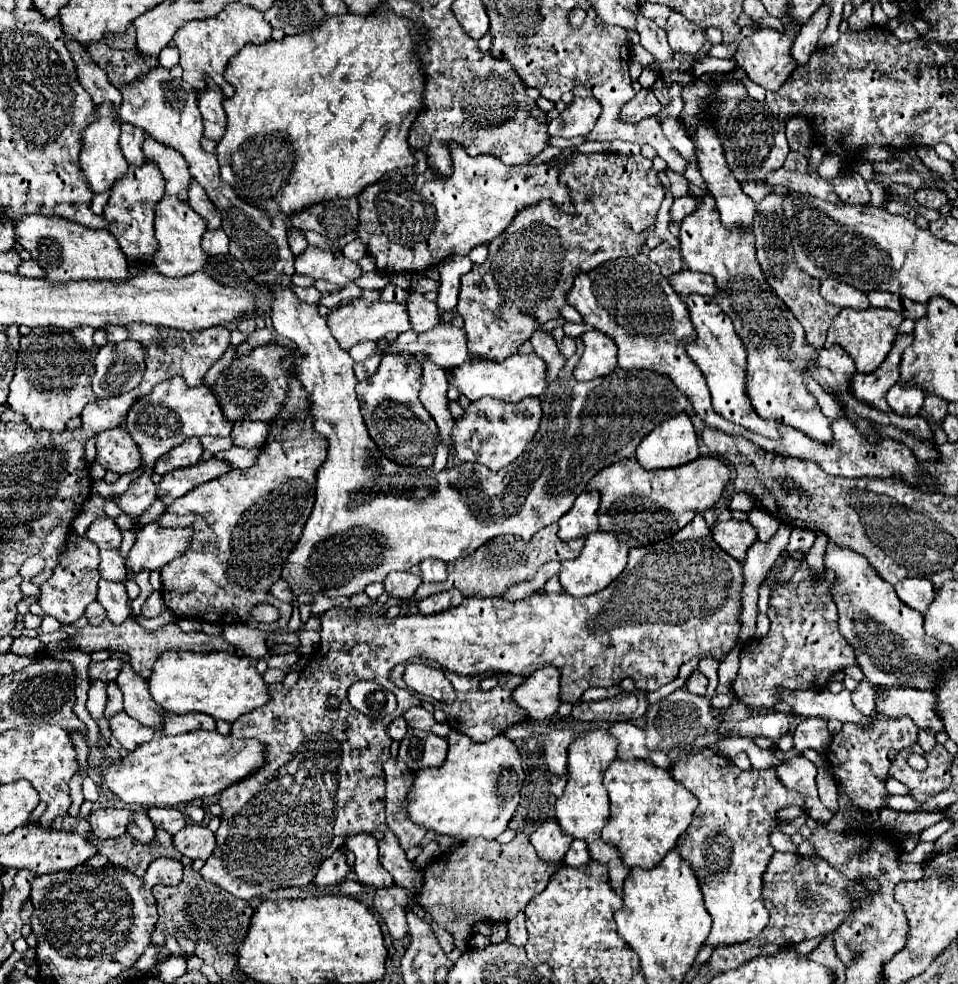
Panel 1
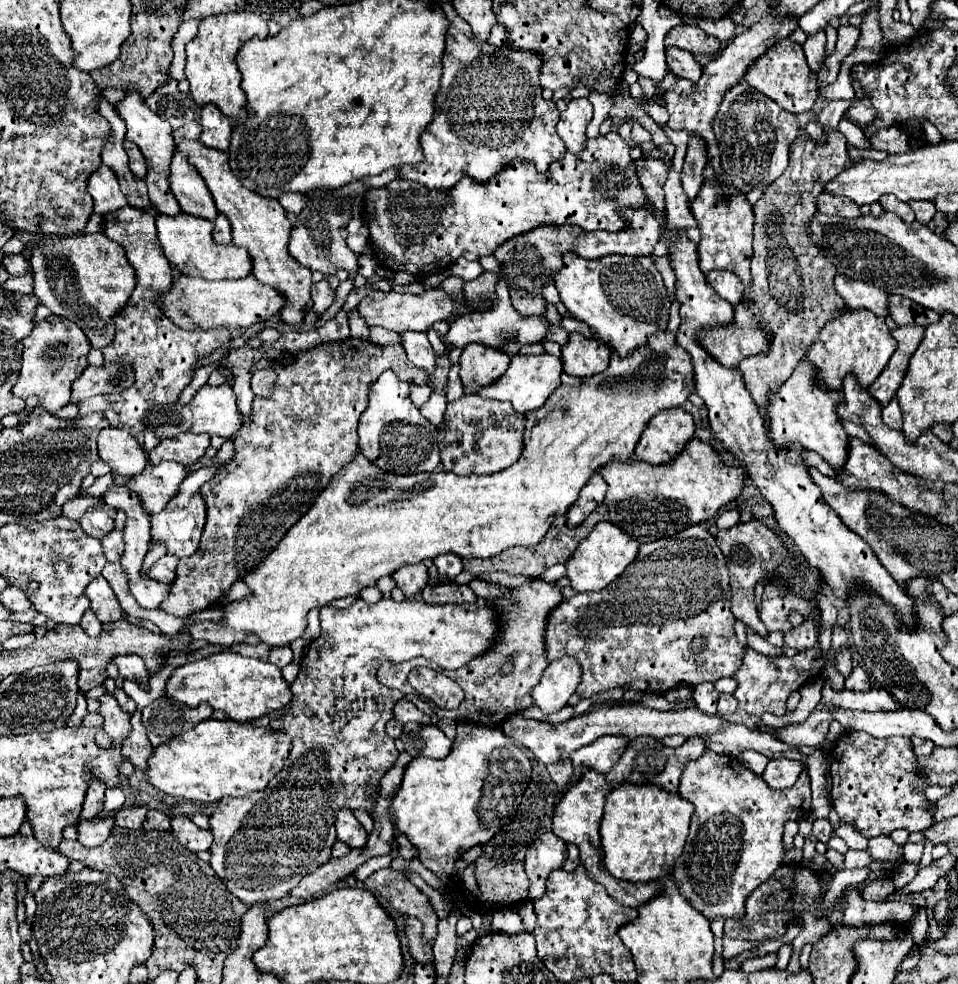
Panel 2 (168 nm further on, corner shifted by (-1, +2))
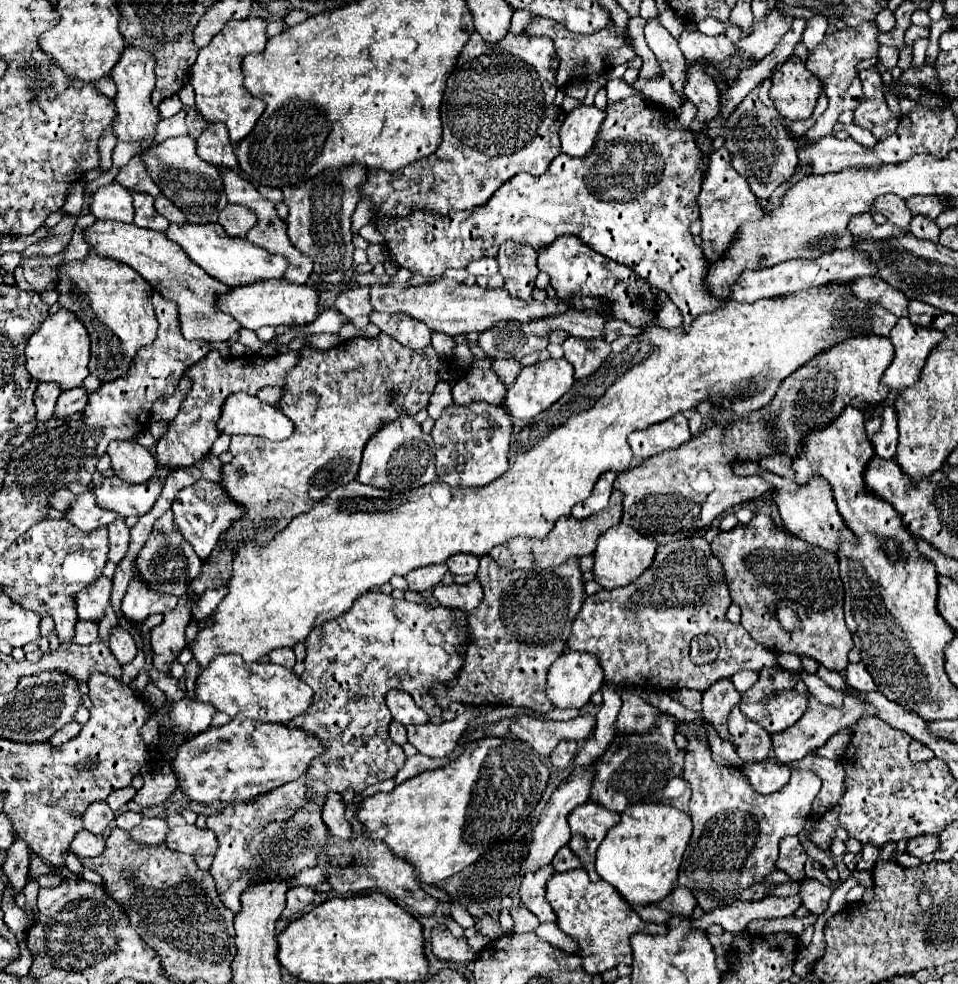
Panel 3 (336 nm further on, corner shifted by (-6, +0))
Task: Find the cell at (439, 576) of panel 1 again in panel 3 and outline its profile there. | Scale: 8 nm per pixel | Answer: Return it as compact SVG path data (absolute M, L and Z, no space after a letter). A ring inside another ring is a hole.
M454 554L446 560L446 564L452 574L476 574L478 560L480 558L474 558L474 554Z

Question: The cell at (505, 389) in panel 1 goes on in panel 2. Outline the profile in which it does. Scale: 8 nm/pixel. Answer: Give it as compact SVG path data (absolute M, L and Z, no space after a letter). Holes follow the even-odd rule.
M517 354L507 372L495 380L495 384L491 386L485 386L485 388L479 388L477 394L481 398L495 398L495 400L507 400L513 404L515 412L519 414L527 414L531 410L537 410L545 404L545 400L551 396L551 392L561 384L561 360L557 356L551 356L551 354L539 354L539 356L521 356Z

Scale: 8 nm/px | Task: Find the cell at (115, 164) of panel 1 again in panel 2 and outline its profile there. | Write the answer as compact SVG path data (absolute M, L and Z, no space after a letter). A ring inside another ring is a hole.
M101 166L89 176L87 182L87 192L93 198L93 212L99 216L105 216L109 212L117 212L127 204L127 198L123 196L117 176L111 168Z

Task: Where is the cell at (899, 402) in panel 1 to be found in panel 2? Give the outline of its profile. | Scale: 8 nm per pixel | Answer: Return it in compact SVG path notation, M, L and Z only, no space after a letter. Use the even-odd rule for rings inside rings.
M893 398L893 400L883 408L881 418L883 418L883 422L885 422L889 428L893 428L893 430L899 430L899 428L901 428L901 408L899 408L899 404L897 404L897 398Z

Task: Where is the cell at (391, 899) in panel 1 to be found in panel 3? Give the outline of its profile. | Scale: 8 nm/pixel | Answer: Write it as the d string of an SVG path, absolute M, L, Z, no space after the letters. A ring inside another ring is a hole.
M434 926L430 930L430 936L432 936L432 952L440 960L456 960L468 964L470 960L476 958L476 954L472 954L466 940L456 940L446 926L442 928Z

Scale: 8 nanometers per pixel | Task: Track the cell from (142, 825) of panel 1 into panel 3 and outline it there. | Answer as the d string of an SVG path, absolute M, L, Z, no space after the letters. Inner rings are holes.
M122 812L122 814L116 818L116 826L130 832L132 828L136 828L136 826L140 824L140 820L142 820L142 814L138 814L138 812Z

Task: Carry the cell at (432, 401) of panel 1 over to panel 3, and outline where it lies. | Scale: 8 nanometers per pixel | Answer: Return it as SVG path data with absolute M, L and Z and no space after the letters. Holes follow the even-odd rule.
M372 312L370 322L406 348L420 350L430 346L430 330L426 330L426 324L414 322L414 318L394 318L392 314Z

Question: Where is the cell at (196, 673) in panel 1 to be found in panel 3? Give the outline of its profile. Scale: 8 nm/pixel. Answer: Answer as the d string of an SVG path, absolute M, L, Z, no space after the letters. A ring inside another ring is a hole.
M236 654L216 656L206 668L200 670L196 678L196 698L198 702L208 702L216 710L226 712L228 716L242 714L260 722L280 722L286 724L294 716L302 714L312 704L312 690L304 684L292 670L276 664L262 662L244 662Z

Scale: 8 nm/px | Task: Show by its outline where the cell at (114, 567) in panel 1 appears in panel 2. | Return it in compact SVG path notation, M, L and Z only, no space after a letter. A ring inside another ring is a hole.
M113 530L109 532L107 536L101 538L101 544L103 544L103 550L105 550L105 556L109 562L119 562L121 560L121 554L123 554L123 534L119 530Z

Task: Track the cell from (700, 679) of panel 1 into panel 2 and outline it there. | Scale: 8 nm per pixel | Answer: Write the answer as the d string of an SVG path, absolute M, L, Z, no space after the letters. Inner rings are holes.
M703 682L699 686L695 686L693 698L697 702L697 708L705 714L717 714L717 700L719 700L719 692L715 690L713 684Z

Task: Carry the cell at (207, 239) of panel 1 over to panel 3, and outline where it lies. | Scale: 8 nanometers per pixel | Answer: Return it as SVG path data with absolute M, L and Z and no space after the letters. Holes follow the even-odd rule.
M228 204L222 210L218 224L228 236L244 236L250 230L250 224L254 224L254 214L250 214L250 210L246 210L244 206Z

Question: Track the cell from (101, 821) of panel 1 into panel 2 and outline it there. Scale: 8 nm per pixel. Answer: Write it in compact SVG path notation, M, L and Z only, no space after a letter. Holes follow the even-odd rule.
M93 818L93 820L79 820L77 822L77 840L85 848L101 846L113 828L113 818Z

